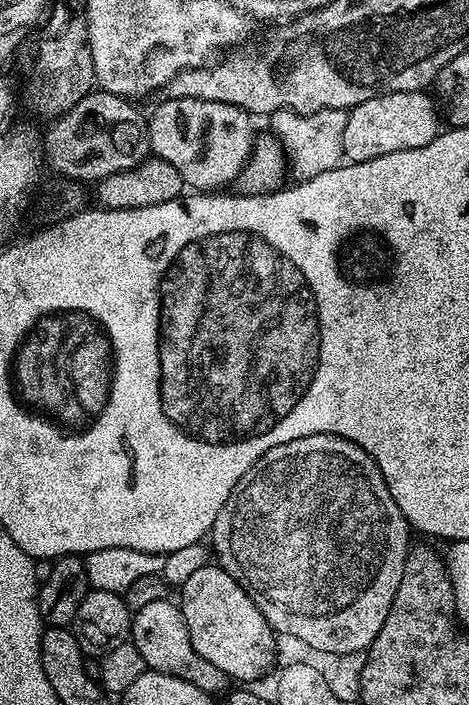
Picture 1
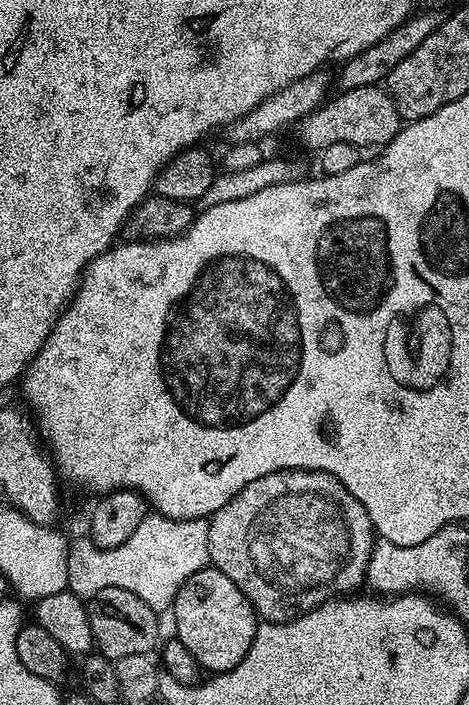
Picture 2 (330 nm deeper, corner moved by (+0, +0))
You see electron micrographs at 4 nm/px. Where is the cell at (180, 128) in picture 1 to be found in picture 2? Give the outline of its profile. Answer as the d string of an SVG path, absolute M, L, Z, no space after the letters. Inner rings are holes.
M371 84L333 95L327 103L300 121L298 131L301 142L308 148L316 148L315 150L334 146L334 142L353 144L357 150L365 150L364 148L372 148L375 144L388 144L399 134L401 127L402 117L398 106L394 106L391 94L383 87Z

